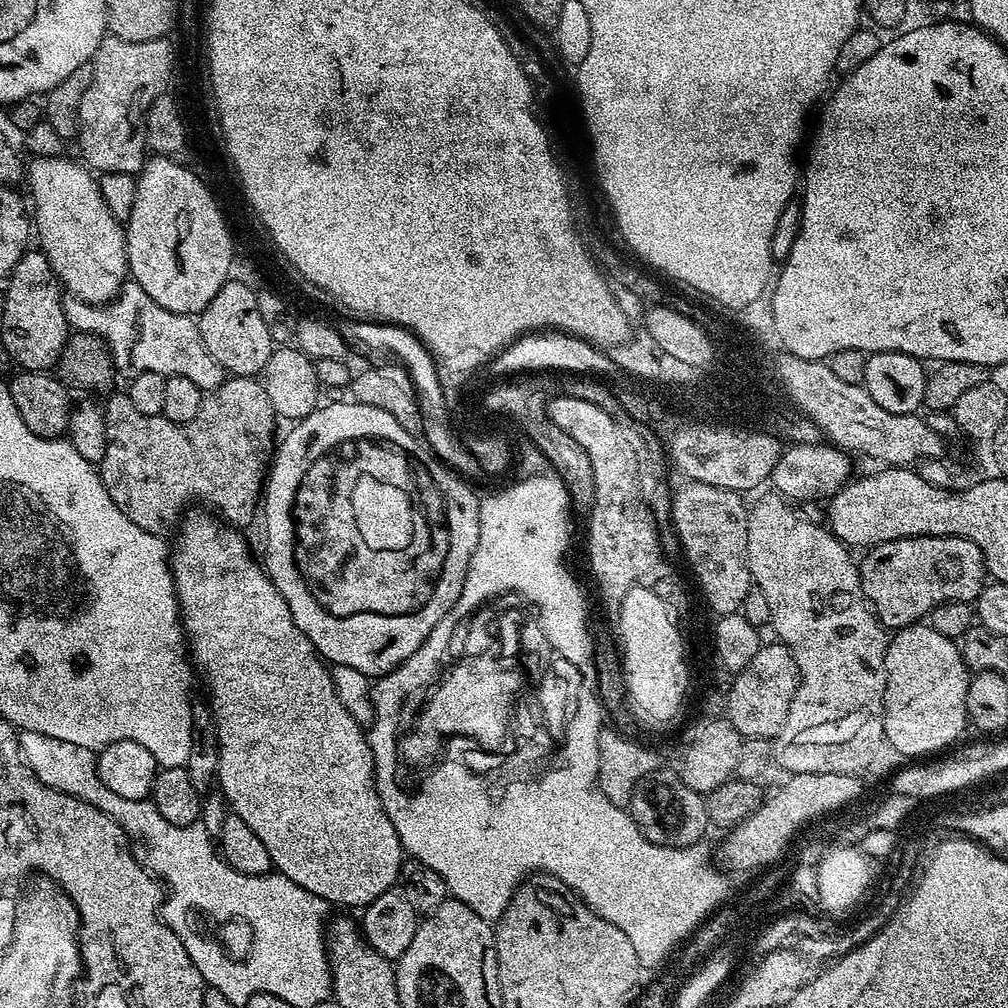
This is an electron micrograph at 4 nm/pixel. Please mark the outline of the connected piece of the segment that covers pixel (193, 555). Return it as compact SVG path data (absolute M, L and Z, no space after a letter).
M207 514L208 516L188 516L185 515L179 521L178 531L176 536L176 548L174 544L174 551L170 556L170 563L172 565L172 581L176 587L176 597L180 603L180 623L183 624L186 633L186 643L190 653L191 663L194 665L195 671L200 672L208 679L208 697L207 703L212 709L212 717L216 723L216 737L220 743L220 753L217 758L217 770L215 779L218 781L218 786L224 791L224 796L228 799L231 815L242 818L242 822L246 822L246 826L250 826L250 830L254 830L254 834L258 834L258 838L262 841L262 846L266 846L267 852L272 859L272 866L275 871L279 872L281 876L290 878L290 882L294 882L298 886L302 886L302 890L310 890L310 894L318 894L318 898L322 898L330 906L341 904L341 909L352 910L348 908L363 909L370 902L374 902L374 898L378 898L378 894L386 894L393 891L397 887L398 881L402 876L402 865L406 859L406 853L403 846L400 845L398 838L398 830L394 830L394 822L390 822L390 818L384 809L382 798L376 789L376 776L375 776L375 762L372 756L371 746L369 744L369 737L366 735L365 729L358 722L354 722L354 718L350 718L350 710L346 710L346 706L342 706L342 701L338 699L338 690L334 690L334 682L332 681L332 674L329 665L325 663L319 652L310 642L310 638L306 638L306 634L302 634L302 630L298 630L298 626L294 622L294 618L290 614L290 606L286 606L286 598L282 598L282 594L274 586L274 582L267 574L267 571L262 567L261 561L254 555L252 549L249 548L248 542L243 535L235 527L222 526L221 521L215 515Z

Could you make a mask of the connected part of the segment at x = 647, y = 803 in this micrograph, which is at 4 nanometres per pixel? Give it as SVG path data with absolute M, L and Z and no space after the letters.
M655 771L638 782L630 805L632 820L645 838L658 846L688 848L691 844L701 843L705 839L704 831L710 828L705 797L690 790L690 786L680 781L679 775L666 775L663 771Z

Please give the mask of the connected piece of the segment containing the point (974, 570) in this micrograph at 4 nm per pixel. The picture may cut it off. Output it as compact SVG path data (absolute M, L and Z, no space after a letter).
M911 536L891 540L867 549L858 566L858 579L862 582L864 597L868 599L877 620L888 630L907 628L910 624L923 621L939 604L951 600L974 602L986 585L984 555L974 542L961 536Z

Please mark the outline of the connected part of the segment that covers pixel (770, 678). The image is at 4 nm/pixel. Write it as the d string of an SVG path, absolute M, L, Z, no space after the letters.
M779 642L763 643L753 661L733 677L728 716L741 737L775 739L784 730L790 702L800 685L800 671L792 651Z

